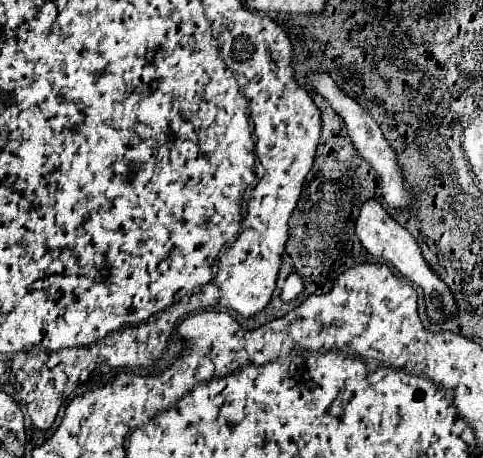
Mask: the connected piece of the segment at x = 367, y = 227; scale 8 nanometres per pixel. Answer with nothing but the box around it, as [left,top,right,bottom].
[356,199,456,323]

